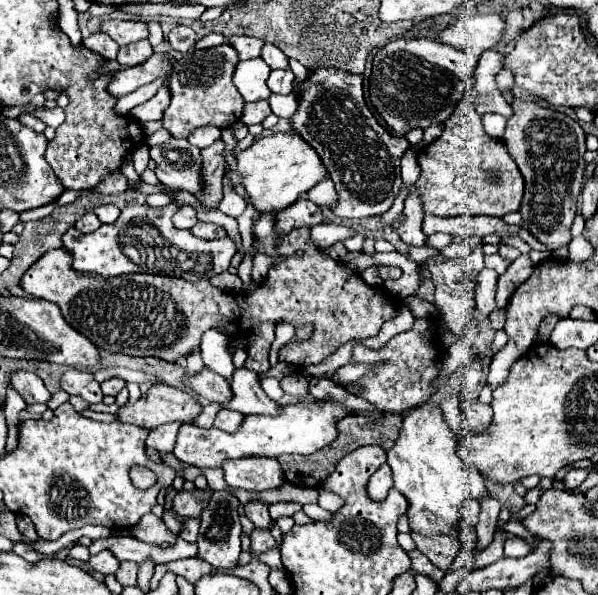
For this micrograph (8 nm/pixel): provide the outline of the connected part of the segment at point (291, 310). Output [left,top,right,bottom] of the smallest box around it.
[21,212,397,366]

